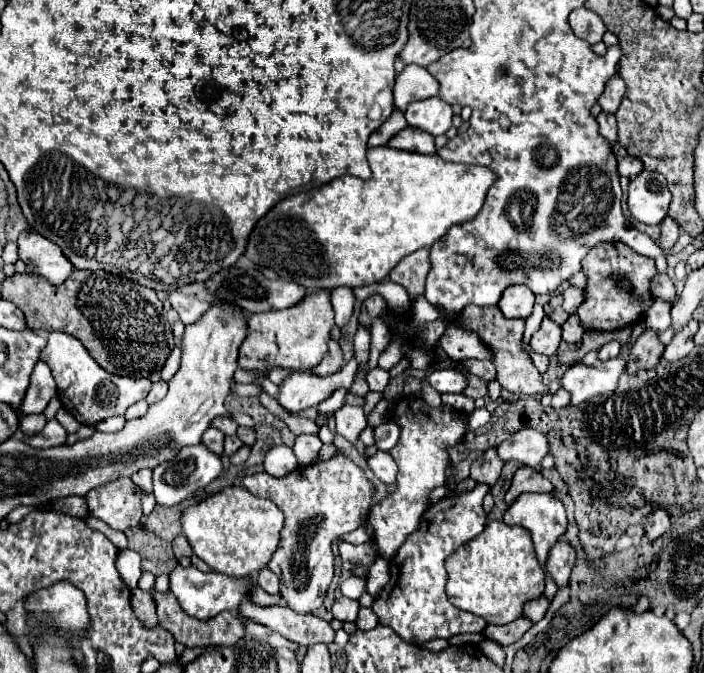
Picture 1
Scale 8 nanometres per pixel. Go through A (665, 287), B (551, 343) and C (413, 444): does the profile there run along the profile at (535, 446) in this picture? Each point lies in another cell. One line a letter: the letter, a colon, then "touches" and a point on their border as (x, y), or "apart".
A: apart
B: apart
C: apart

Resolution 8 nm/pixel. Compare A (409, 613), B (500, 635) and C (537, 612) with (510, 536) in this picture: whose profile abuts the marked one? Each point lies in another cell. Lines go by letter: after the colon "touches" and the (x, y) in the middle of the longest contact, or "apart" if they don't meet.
A: touches (447, 579)
B: touches (505, 623)
C: touches (529, 601)

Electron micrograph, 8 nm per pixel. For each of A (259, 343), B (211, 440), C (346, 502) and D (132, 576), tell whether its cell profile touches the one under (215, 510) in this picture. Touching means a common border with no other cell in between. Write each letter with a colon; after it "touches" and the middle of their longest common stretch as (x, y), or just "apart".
A: apart
B: apart
C: touches (278, 507)
D: apart

